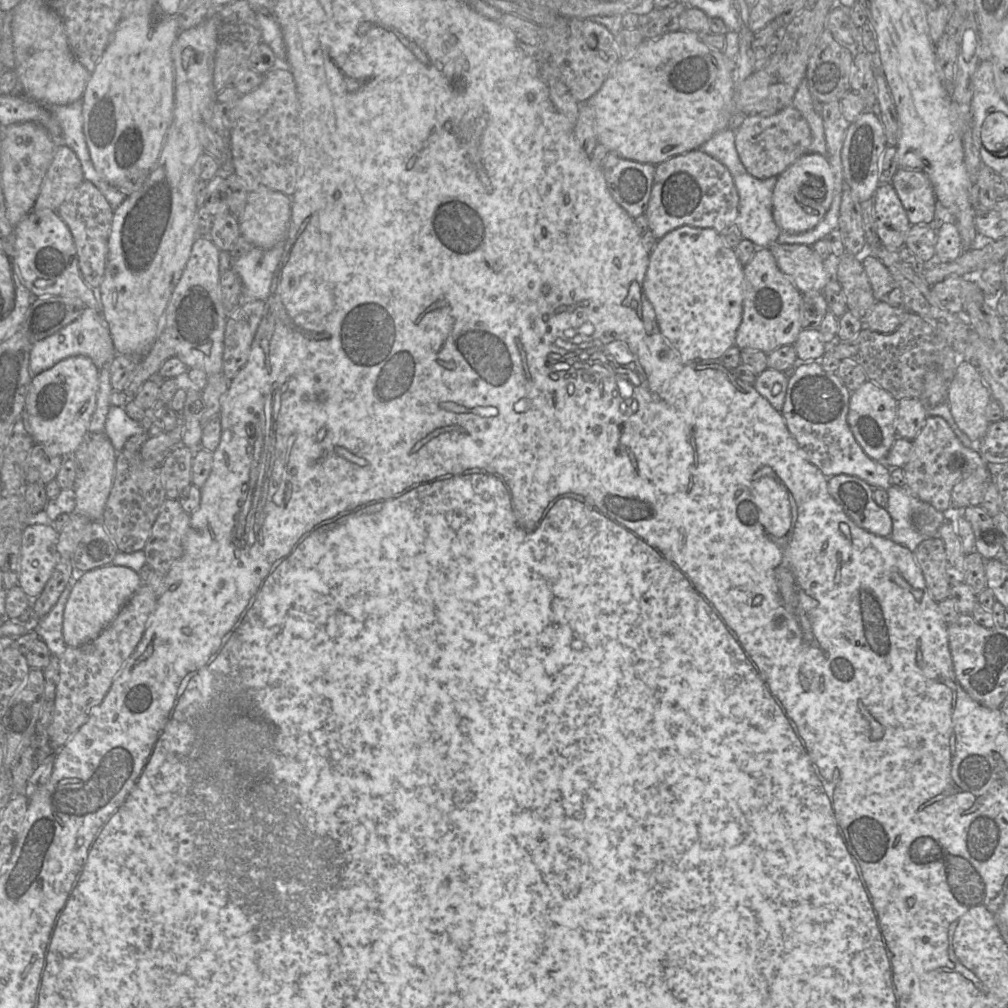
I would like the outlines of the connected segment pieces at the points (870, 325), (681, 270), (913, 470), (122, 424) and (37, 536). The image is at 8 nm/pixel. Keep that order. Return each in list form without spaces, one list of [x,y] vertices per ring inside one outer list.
[[[878,300],[861,319],[862,326],[882,334],[891,334],[905,321],[909,312],[903,305],[892,306]]]
[[[681,226],[659,239],[650,253],[643,286],[664,339],[684,362],[719,361],[735,345],[742,315],[744,266],[722,235],[711,228]]]
[[[928,416],[924,427],[912,441],[908,460],[902,469],[905,486],[920,500],[945,512],[951,506],[953,487],[979,467],[987,467],[980,453],[965,447],[945,419]]]
[[[110,407],[104,432],[117,452],[124,449],[126,441],[131,436],[140,434],[143,431],[143,425],[132,420],[125,412],[124,407]]]
[[[38,522],[22,531],[18,584],[31,600],[42,593],[61,558],[57,550],[50,552],[50,547],[57,545],[58,536],[53,526]]]

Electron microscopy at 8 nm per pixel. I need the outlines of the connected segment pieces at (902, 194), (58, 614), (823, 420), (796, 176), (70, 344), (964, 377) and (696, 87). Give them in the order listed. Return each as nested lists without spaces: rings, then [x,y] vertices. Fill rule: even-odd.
[[[899,168],[890,183],[911,225],[928,225],[933,221],[937,200],[929,178],[922,171]]]
[[[73,566],[73,574],[68,585],[61,593],[56,604],[41,618],[36,627],[37,634],[48,646],[50,654],[58,658],[62,656],[67,647],[63,638],[64,609],[74,584],[83,573],[85,572],[76,571]]]
[[[806,361],[789,378],[780,414],[803,454],[823,476],[856,476],[871,487],[887,491],[892,485],[891,470],[863,451],[848,425],[851,393],[835,372],[825,371],[819,361]]]
[[[808,152],[778,177],[772,195],[772,214],[783,232],[802,233],[814,228],[830,208],[834,196],[834,174],[826,156]]]
[[[86,307],[76,320],[54,334],[32,344],[29,369],[34,377],[65,358],[83,355],[89,357],[100,370],[110,364],[116,354],[107,321],[101,311]]]
[[[961,362],[949,385],[947,402],[956,424],[973,442],[983,438],[990,424],[986,409],[991,399],[990,391],[978,370],[969,362]]]
[[[684,30],[668,32],[652,39],[644,39],[628,58],[620,58],[600,91],[586,102],[591,103],[594,108],[595,131],[598,142],[605,145],[609,151],[615,152],[622,157],[653,165],[658,165],[676,155],[700,148],[704,142],[717,132],[729,129],[729,120],[735,112],[733,111],[734,83],[732,78],[735,65],[727,60],[723,51],[708,47],[696,34]]]

